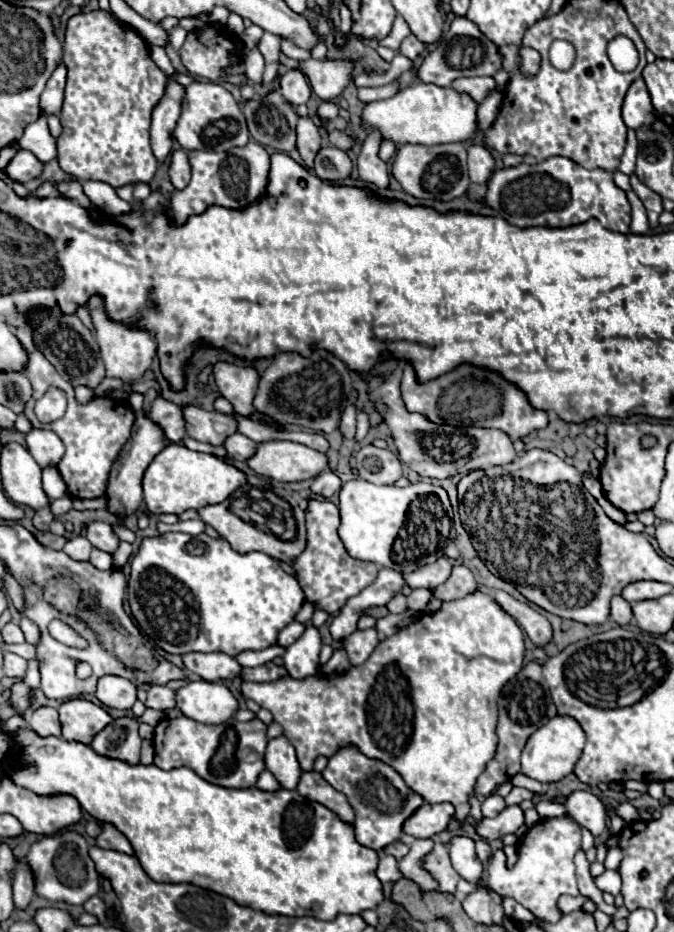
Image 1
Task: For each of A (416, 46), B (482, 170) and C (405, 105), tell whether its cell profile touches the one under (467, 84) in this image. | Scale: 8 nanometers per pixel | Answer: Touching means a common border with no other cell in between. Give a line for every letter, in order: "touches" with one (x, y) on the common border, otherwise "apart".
A: apart
B: apart
C: touches (465, 93)

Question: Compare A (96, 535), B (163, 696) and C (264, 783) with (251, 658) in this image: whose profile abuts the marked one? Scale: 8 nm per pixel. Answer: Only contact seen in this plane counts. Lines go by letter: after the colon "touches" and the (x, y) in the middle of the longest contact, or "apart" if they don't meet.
A: apart
B: apart
C: apart

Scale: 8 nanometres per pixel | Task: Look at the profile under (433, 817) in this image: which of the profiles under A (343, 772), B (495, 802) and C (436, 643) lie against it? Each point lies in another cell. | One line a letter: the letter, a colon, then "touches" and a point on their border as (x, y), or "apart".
A: touches (407, 817)
B: apart
C: touches (443, 802)

